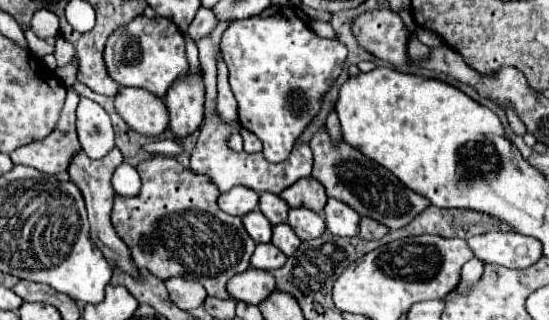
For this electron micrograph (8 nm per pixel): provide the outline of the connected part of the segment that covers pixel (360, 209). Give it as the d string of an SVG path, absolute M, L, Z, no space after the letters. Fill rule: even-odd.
M321 129L319 133L315 133L309 147L315 157L313 177L319 179L319 183L327 189L329 197L335 197L335 199L347 203L359 215L373 217L375 221L387 225L389 229L401 229L401 227L409 225L423 209L429 207L429 201L425 197L411 191L393 173L389 173L375 161L363 157L357 149L349 147L347 143L341 143L339 147L331 147L327 129Z

